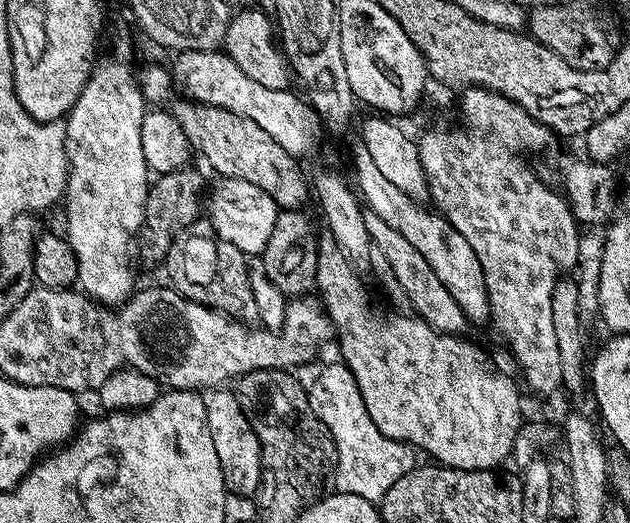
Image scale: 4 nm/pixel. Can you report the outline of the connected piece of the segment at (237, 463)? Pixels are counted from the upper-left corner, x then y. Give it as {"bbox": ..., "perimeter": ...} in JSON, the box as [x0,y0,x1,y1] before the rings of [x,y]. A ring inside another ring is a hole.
{"bbox":[206,388,262,497],"perimeter":[[[214,388],[209,391],[206,398],[208,428],[212,436],[212,444],[216,444],[216,456],[220,460],[220,468],[227,491],[242,497],[251,497],[257,495],[258,485],[262,483],[260,440],[240,408],[237,393],[233,389],[226,389]]]}

